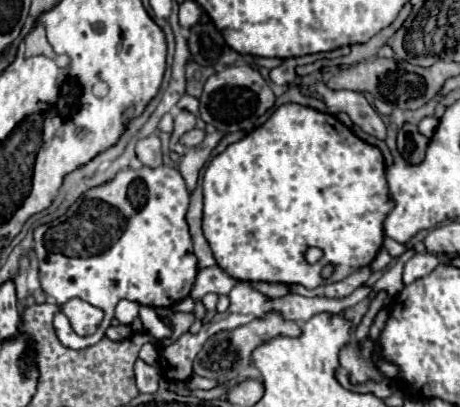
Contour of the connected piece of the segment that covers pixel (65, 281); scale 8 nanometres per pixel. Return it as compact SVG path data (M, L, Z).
M143 166L141 170L121 170L105 186L87 190L67 210L63 218L51 224L43 224L35 230L35 254L39 260L39 270L43 274L41 286L45 294L53 296L59 308L71 298L81 298L105 312L105 318L93 336L77 336L69 324L69 318L59 310L55 314L53 326L61 344L75 350L97 344L105 336L105 330L109 328L115 316L117 302L123 298L151 308L159 308L159 306L173 306L185 296L189 296L197 276L197 258L193 254L193 242L185 220L187 206L189 206L189 192L185 188L181 174L175 168L161 166L157 170L151 170Z

